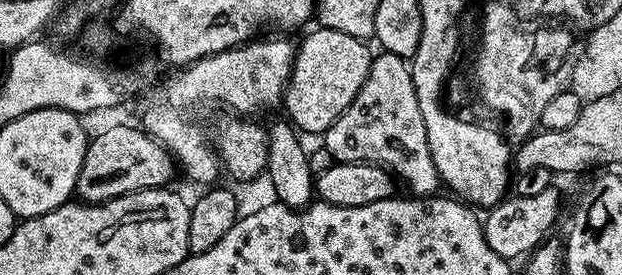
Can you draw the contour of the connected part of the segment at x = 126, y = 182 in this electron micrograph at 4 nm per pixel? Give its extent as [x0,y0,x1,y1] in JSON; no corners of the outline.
[75,124,176,204]

